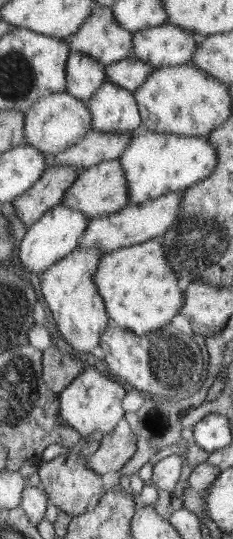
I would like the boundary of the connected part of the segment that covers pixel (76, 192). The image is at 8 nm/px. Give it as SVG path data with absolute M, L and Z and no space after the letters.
M119 159L102 161L96 166L90 166L90 168L81 170L78 178L64 193L62 200L62 204L68 206L68 209L80 212L86 215L88 219L119 212L129 202L128 182Z

